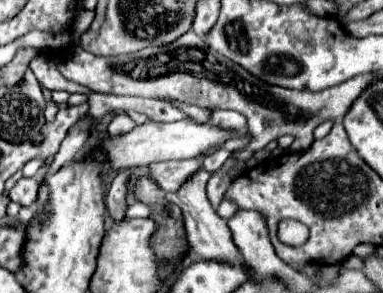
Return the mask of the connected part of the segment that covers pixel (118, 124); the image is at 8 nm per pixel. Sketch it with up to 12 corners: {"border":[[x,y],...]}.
{"border":[[120,113],[108,125],[112,137],[124,135],[136,127],[126,113]]}

